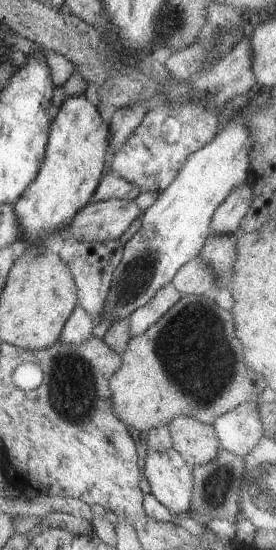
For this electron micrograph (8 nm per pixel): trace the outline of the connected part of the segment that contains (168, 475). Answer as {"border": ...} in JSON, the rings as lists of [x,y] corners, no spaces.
{"border":[[[175,449],[153,452],[149,451],[144,468],[144,475],[150,483],[151,494],[173,514],[190,513],[193,494],[193,468]]]}

